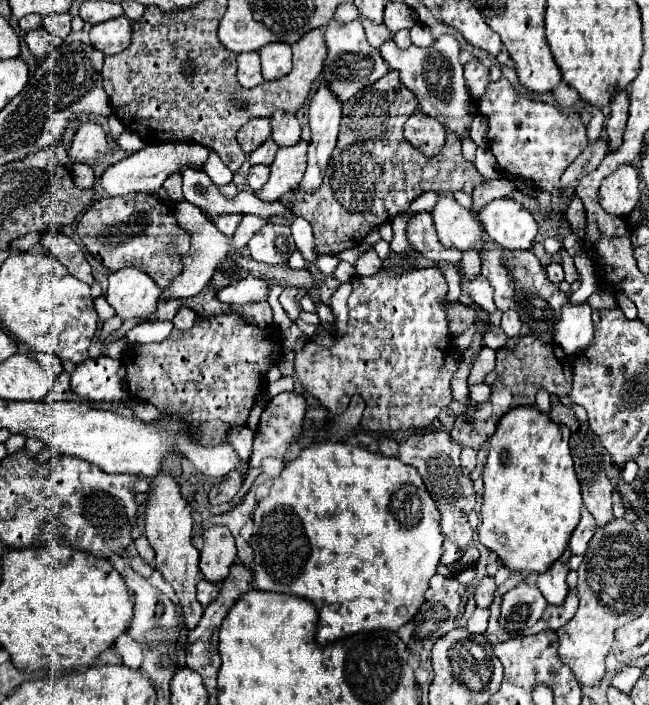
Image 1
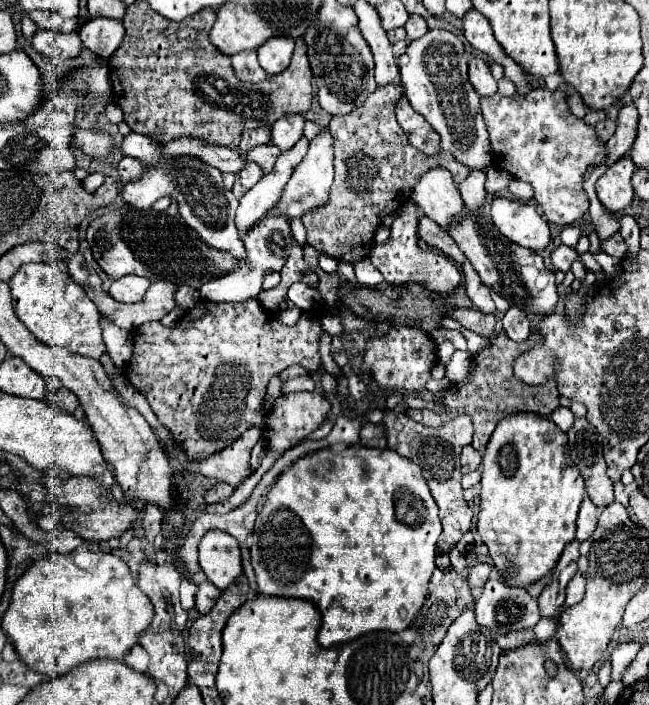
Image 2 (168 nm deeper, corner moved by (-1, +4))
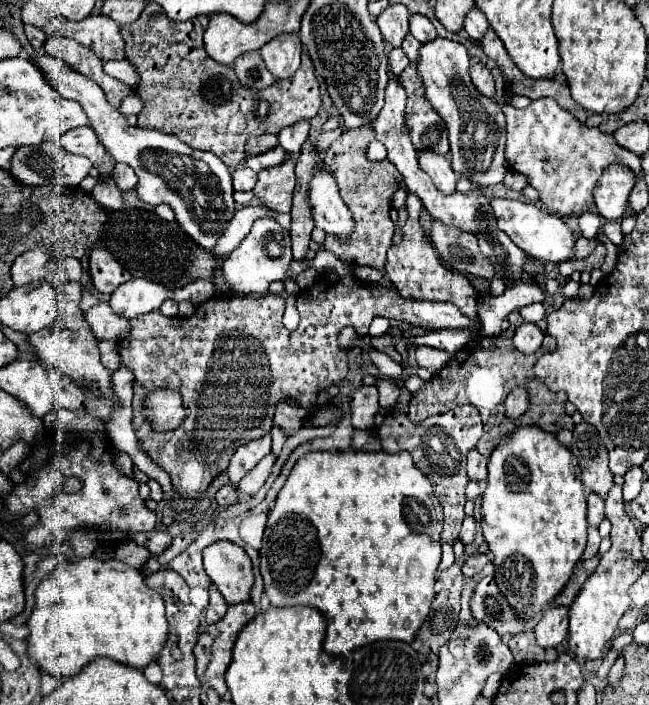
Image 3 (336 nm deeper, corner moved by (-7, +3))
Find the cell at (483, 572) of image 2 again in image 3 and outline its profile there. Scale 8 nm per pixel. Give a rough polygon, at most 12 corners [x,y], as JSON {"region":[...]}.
{"region":[[481,553],[467,557],[463,575],[475,577],[489,563]]}

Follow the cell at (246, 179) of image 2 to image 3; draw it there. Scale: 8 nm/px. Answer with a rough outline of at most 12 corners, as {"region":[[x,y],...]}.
{"region":[[235,169],[233,189],[251,191],[257,183],[253,169]]}

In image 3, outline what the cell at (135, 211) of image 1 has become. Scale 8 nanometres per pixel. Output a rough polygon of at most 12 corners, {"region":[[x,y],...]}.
{"region":[[109,249],[91,251],[89,269],[99,293],[131,279]]}

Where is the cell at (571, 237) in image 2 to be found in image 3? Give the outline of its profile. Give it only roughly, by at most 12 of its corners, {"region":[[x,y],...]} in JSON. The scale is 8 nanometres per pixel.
{"region":[[589,211],[577,219],[583,237],[597,237],[601,217]]}

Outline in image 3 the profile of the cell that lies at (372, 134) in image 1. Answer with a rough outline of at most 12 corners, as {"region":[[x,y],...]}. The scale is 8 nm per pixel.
{"region":[[373,121],[345,129],[325,163],[349,207],[349,241],[327,235],[341,261],[383,271],[403,175],[369,161]]}

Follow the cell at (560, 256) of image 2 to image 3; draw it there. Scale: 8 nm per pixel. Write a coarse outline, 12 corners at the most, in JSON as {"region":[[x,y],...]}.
{"region":[[579,237],[571,259],[585,259],[597,245],[597,239]]}

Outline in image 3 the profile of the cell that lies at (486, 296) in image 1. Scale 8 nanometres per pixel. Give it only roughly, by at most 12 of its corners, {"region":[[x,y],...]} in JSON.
{"region":[[541,303],[519,307],[525,321],[539,323],[545,317]]}

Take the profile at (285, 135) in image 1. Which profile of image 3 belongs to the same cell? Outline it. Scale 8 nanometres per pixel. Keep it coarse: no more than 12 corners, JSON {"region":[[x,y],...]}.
{"region":[[299,121],[279,133],[279,145],[299,155],[309,135],[309,123]]}

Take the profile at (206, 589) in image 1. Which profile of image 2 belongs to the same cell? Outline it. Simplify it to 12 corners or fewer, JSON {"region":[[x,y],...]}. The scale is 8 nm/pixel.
{"region":[[209,580],[197,590],[197,610],[207,614],[221,592]]}

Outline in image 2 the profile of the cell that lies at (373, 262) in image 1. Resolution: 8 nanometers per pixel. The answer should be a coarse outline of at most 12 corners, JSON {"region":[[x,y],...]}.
{"region":[[415,202],[401,206],[385,244],[371,264],[385,282],[423,284],[453,292],[457,266],[421,250],[415,228],[423,216]]}

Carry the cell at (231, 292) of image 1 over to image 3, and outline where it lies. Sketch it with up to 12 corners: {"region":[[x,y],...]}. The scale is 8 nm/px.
{"region":[[257,219],[223,261],[229,293],[261,297],[273,281],[299,289],[319,273],[289,275],[289,231]]}

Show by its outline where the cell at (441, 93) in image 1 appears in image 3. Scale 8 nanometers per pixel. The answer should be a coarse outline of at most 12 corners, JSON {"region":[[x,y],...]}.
{"region":[[419,47],[423,95],[451,167],[479,187],[507,173],[505,115],[469,77],[467,49]]}

